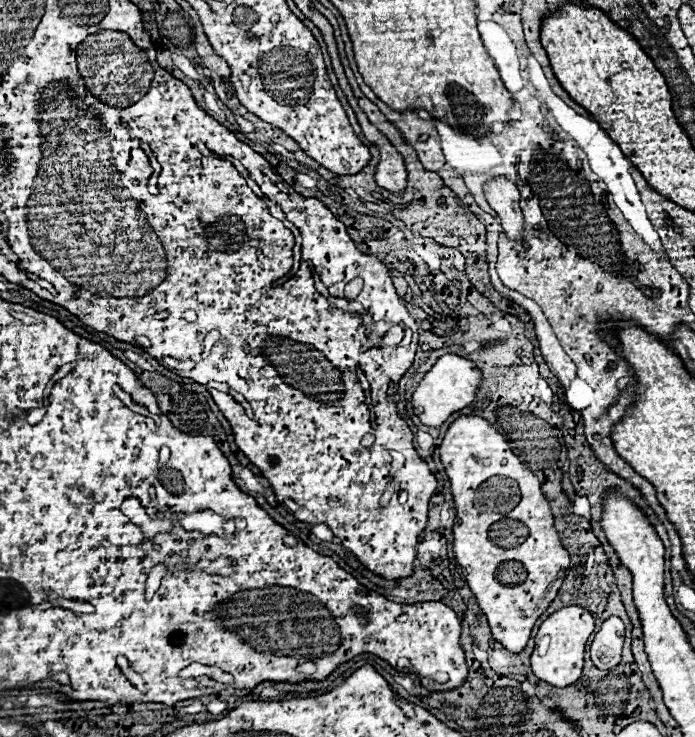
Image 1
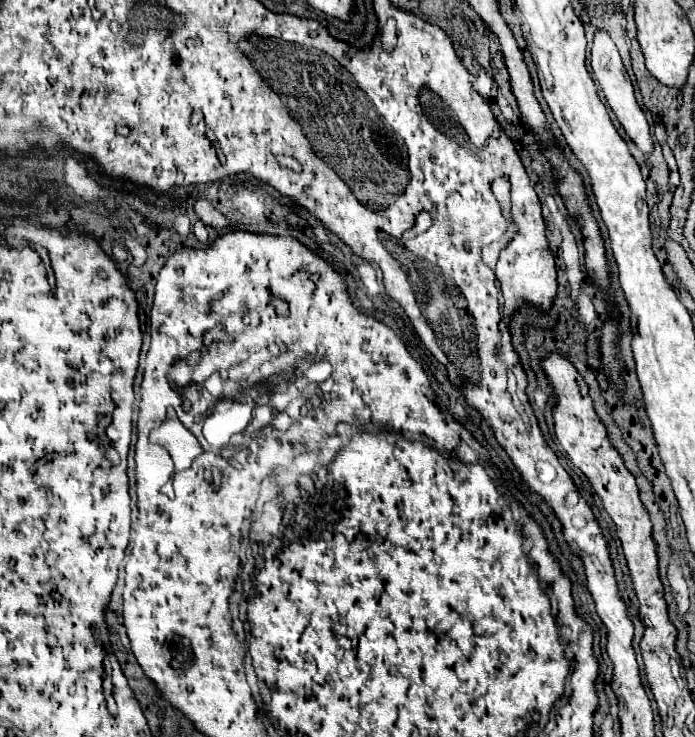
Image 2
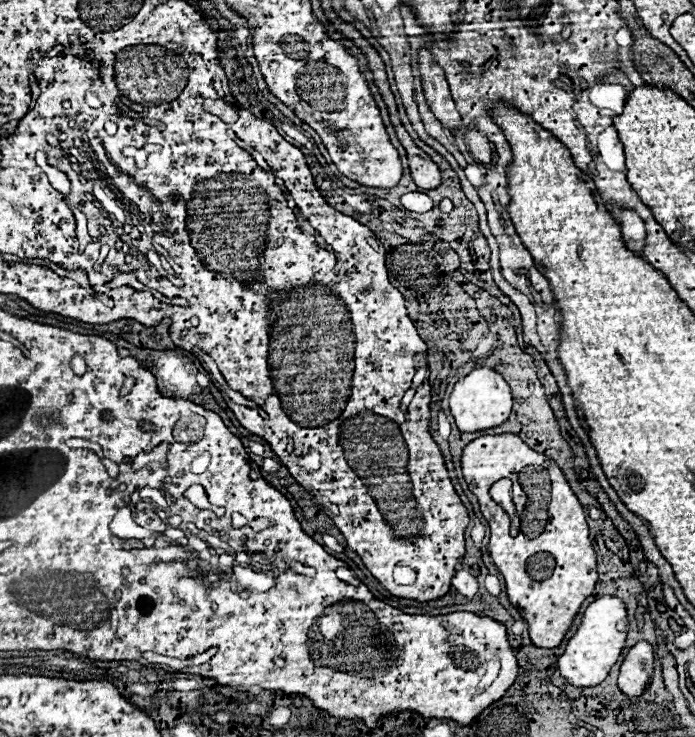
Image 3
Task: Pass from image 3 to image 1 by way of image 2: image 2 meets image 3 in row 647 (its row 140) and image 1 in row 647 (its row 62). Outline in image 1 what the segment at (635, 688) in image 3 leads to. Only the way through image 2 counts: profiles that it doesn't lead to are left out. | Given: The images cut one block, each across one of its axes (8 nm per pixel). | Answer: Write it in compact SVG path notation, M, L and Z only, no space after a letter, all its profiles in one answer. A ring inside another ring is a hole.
M610 616L592 640L590 656L600 670L612 670L622 660L624 644L624 622L618 616Z

